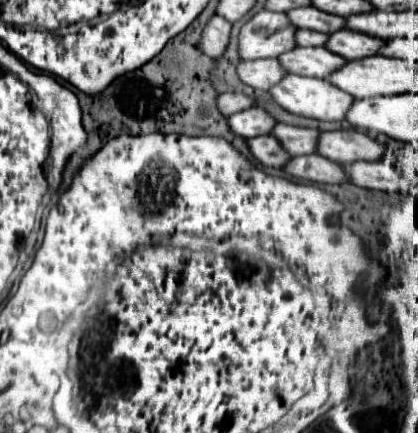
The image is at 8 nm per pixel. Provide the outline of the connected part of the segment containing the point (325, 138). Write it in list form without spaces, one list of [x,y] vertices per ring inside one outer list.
[[[353,128],[337,132],[321,132],[317,138],[317,154],[337,164],[353,160],[379,160],[385,152],[387,152],[385,146],[381,146],[377,140]]]

